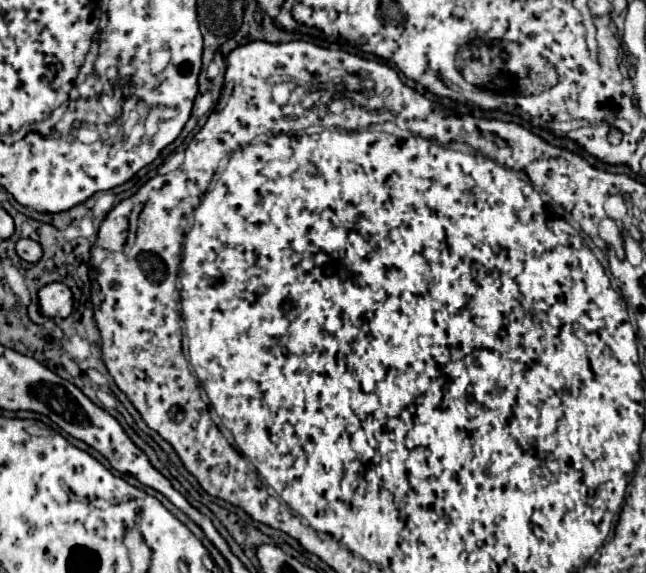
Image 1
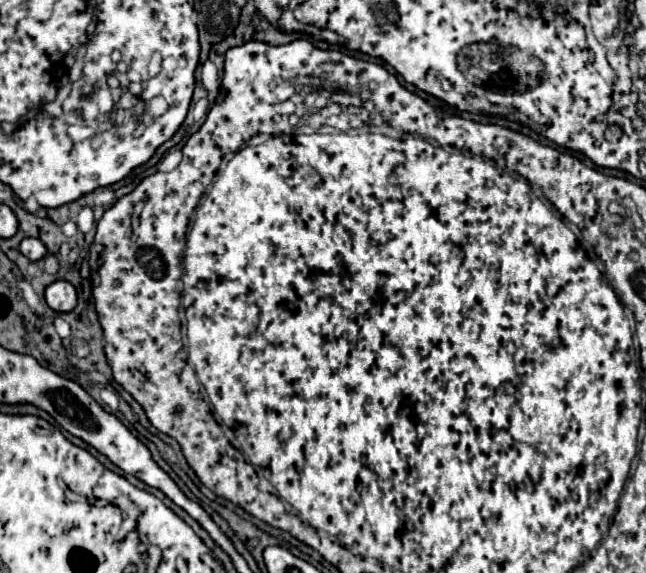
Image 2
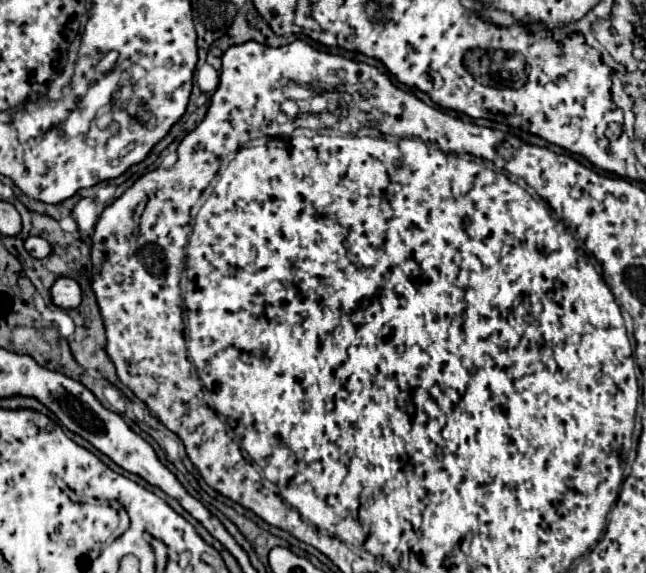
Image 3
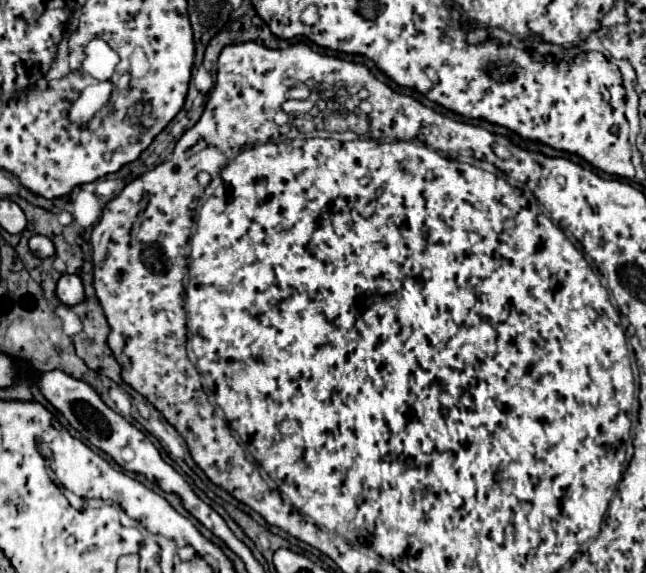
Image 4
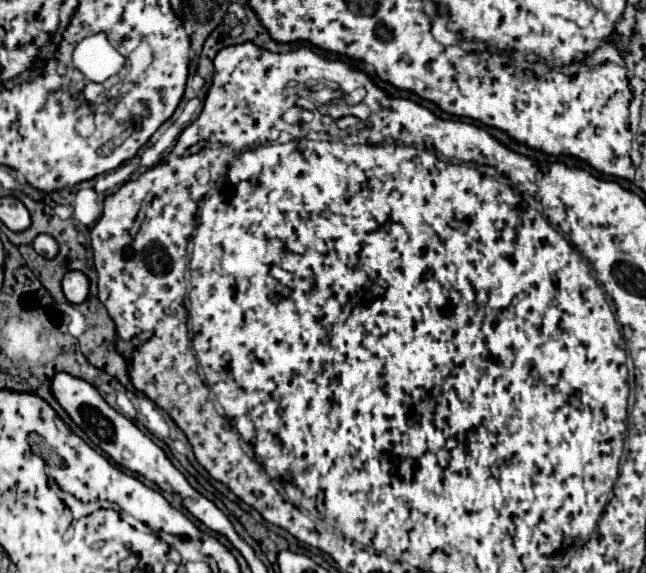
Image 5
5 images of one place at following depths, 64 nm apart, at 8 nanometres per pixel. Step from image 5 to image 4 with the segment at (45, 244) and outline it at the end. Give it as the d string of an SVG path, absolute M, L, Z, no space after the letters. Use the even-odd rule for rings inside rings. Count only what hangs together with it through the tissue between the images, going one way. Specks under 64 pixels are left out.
M32 236L28 246L30 246L30 252L38 258L48 258L48 256L54 254L54 244L46 236Z

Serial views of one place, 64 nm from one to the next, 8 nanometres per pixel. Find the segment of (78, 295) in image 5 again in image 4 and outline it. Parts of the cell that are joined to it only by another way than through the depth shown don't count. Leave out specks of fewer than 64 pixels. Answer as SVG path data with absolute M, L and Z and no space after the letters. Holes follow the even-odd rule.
M64 274L56 284L56 296L66 306L76 306L84 300L84 286L78 276Z

